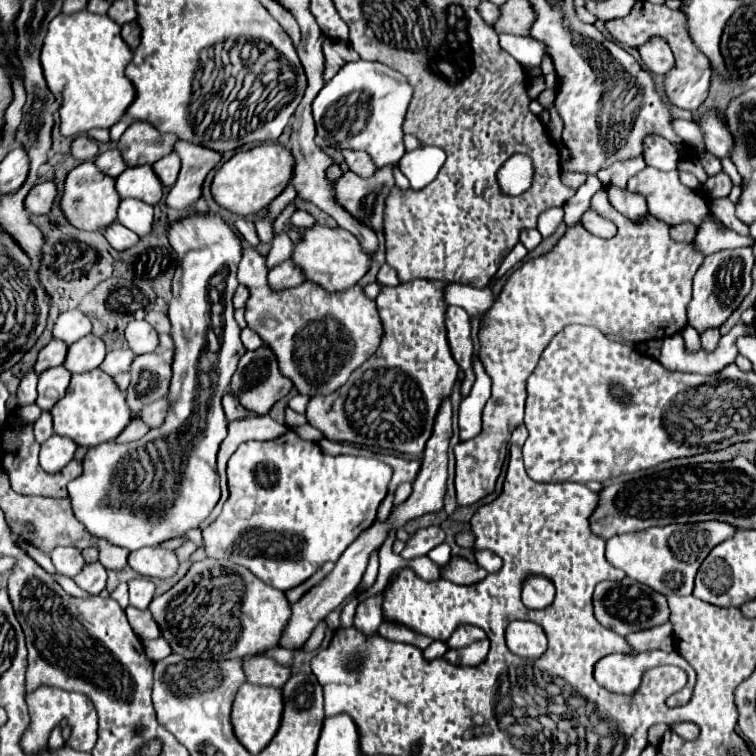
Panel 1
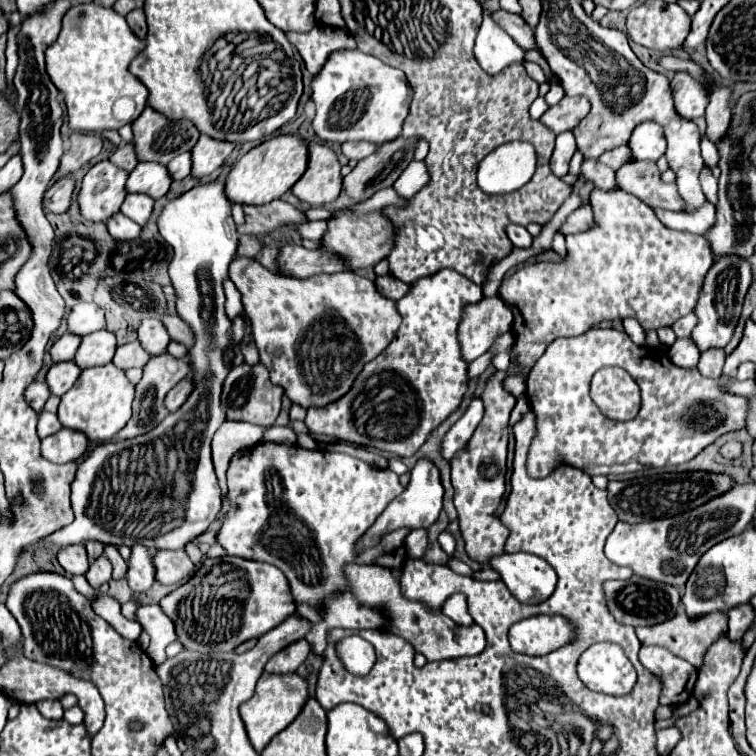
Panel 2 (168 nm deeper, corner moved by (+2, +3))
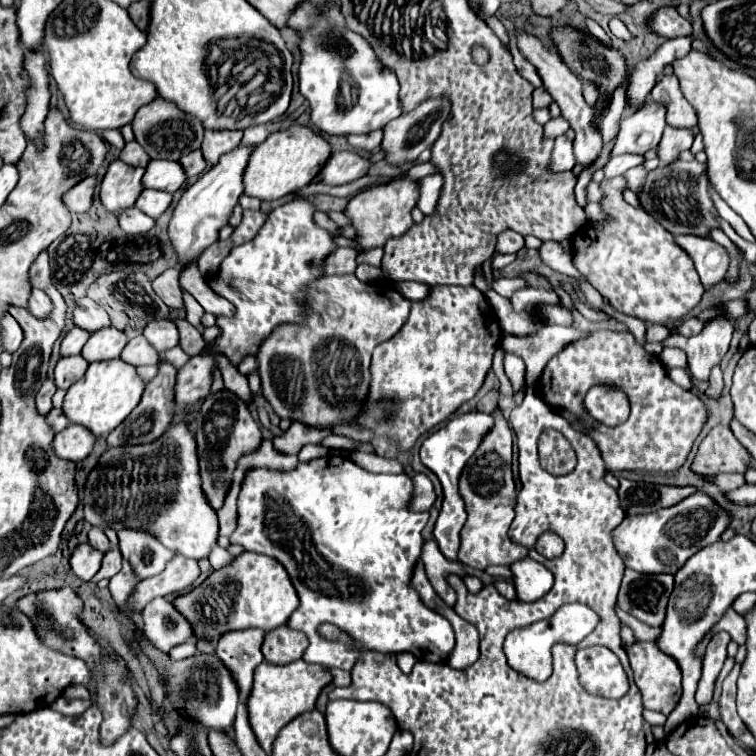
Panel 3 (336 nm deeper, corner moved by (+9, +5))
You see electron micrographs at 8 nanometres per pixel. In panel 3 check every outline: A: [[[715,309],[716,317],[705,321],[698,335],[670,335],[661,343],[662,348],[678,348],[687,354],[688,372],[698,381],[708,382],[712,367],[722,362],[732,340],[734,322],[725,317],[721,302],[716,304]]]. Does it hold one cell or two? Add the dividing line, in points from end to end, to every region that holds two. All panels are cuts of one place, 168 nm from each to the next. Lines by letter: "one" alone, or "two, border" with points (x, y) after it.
A: one

